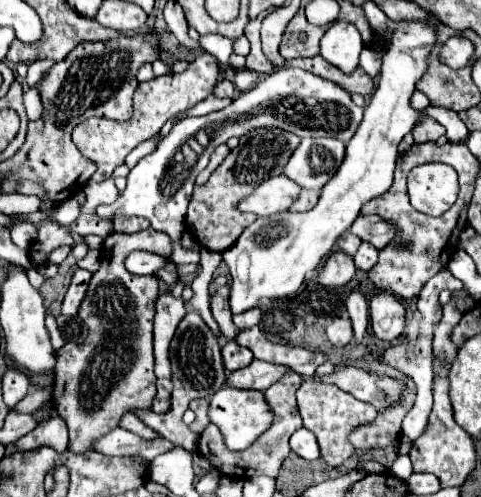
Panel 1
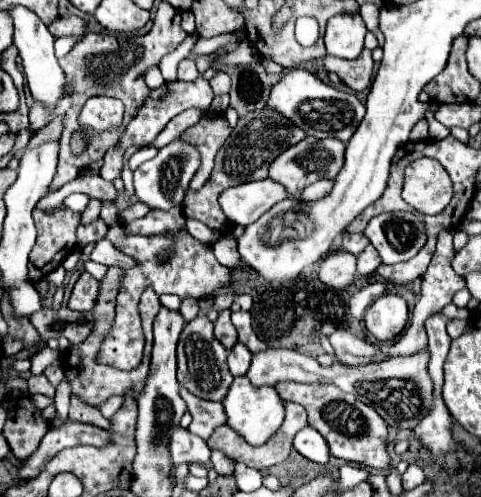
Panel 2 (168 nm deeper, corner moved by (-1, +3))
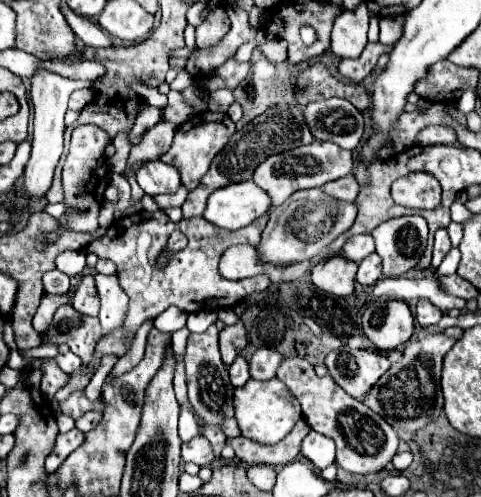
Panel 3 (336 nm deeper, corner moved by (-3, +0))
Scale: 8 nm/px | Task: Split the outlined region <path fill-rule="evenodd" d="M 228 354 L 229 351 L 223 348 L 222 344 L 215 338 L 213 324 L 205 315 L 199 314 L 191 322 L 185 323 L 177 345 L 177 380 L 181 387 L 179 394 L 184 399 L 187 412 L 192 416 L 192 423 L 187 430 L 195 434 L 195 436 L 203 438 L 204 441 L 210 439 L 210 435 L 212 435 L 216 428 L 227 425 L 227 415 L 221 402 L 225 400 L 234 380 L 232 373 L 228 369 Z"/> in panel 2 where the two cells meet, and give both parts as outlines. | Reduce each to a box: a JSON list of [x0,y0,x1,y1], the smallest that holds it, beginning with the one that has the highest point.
[[177,314,234,402],[179,387,227,441]]

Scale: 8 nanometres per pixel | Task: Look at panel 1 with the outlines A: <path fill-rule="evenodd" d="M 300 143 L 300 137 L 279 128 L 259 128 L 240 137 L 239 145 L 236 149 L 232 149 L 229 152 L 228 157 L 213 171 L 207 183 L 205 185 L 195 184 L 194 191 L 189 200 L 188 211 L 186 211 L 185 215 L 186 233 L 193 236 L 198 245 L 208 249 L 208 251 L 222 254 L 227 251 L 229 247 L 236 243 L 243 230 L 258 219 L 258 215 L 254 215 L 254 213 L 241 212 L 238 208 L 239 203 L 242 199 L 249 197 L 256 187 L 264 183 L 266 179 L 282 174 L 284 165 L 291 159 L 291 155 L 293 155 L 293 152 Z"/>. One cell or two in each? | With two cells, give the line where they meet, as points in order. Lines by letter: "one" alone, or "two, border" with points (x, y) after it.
A: one

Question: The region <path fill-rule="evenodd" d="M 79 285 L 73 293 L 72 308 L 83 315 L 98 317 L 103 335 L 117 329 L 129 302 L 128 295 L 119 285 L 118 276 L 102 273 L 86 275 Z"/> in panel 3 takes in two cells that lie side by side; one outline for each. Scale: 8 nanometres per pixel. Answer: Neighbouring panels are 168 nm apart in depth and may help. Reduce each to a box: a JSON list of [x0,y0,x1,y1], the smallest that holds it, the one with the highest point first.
[[93,273,129,335],[72,275,101,317]]

